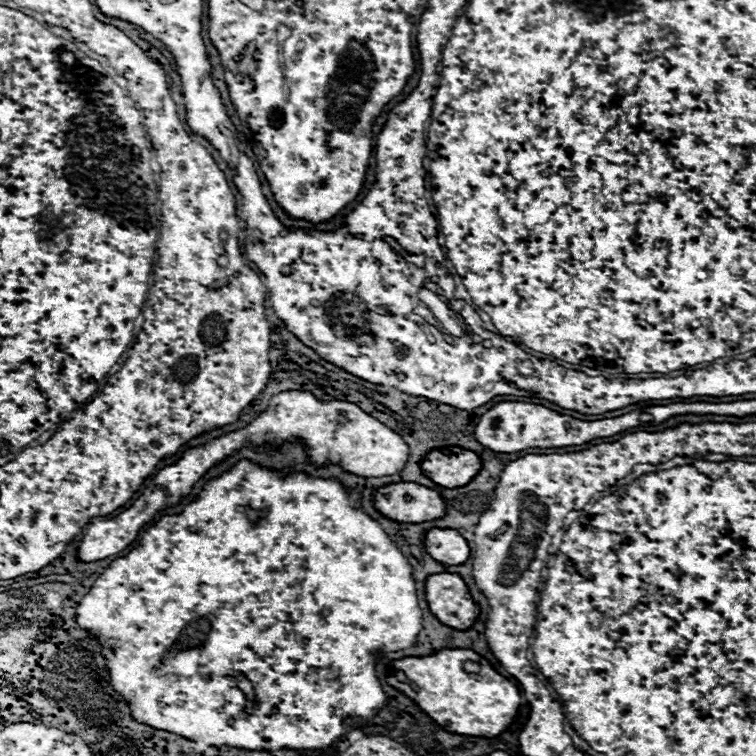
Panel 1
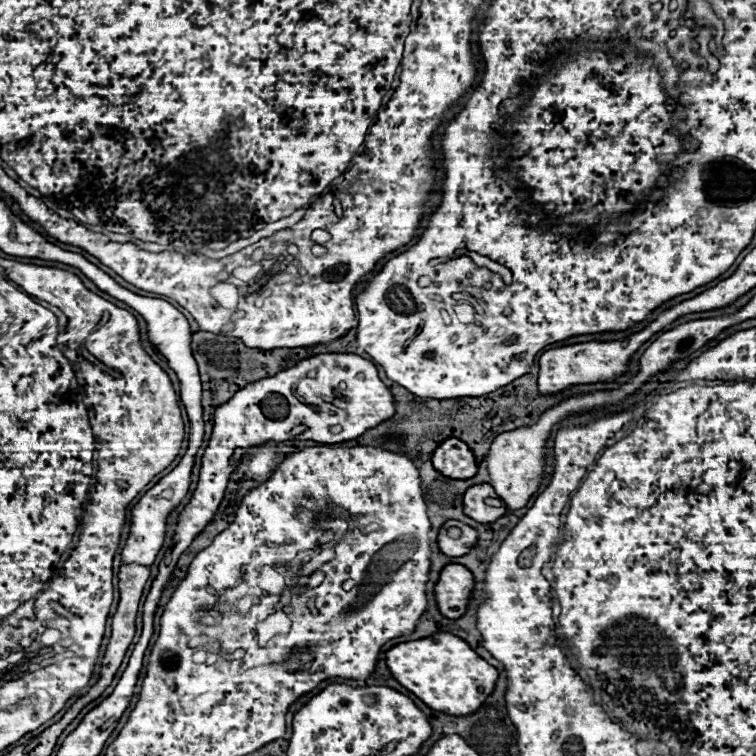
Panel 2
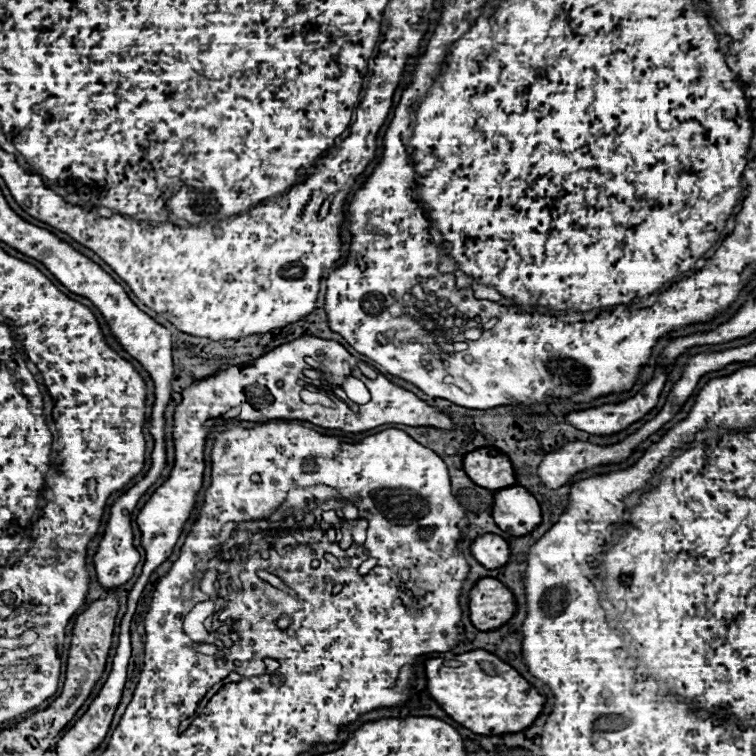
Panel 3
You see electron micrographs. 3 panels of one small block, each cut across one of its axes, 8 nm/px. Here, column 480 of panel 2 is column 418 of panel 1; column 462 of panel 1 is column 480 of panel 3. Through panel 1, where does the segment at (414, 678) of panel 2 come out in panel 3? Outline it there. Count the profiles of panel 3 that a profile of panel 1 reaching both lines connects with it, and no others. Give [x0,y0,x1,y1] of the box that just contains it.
[426,650,546,736]

